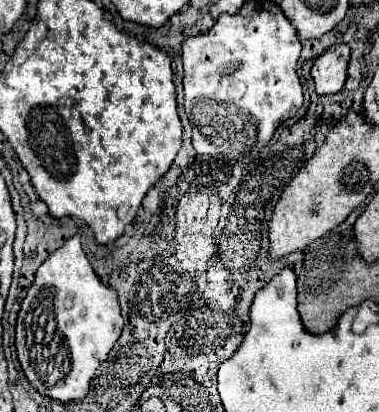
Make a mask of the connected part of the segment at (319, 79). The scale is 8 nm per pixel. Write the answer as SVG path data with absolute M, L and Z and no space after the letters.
M340 45L336 49L324 51L314 61L310 73L312 73L318 95L328 95L328 93L342 91L344 81L346 81L348 59L350 59L350 47Z

